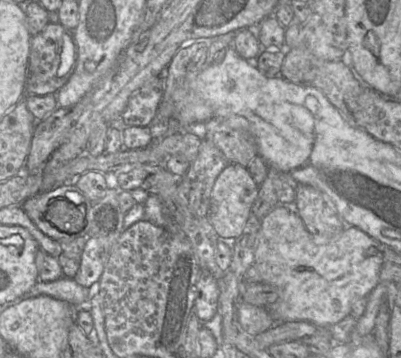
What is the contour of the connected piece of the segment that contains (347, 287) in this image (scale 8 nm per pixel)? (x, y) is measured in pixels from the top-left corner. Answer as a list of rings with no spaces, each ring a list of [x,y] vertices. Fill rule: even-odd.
[[[276,205],[260,220],[260,228],[257,234],[253,265],[259,272],[262,283],[270,284],[277,289],[277,301],[269,307],[261,307],[266,308],[275,323],[284,323],[290,321],[308,321],[318,327],[330,327],[331,325],[339,322],[341,319],[349,315],[351,305],[356,299],[360,297],[367,297],[368,294],[377,286],[377,284],[380,282],[379,273],[384,263],[385,259],[383,256],[383,245],[380,245],[379,242],[377,242],[375,239],[373,239],[365,232],[356,227],[346,226],[341,232],[341,234],[334,241],[327,242],[319,241],[313,235],[311,235],[306,230],[301,218],[296,213],[293,213],[288,209],[284,208],[282,205]]]

